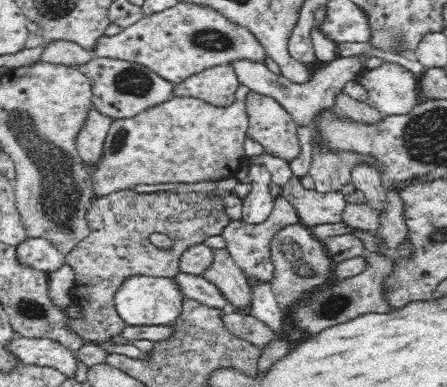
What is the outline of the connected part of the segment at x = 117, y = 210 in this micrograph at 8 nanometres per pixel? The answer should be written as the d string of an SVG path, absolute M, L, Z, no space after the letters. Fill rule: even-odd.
M156 186L156 190L152 190L152 194L140 194L134 187L115 191L94 199L85 216L89 226L89 235L79 242L72 252L65 255L66 264L72 267L75 274L74 286L70 290L72 299L77 306L80 306L79 310L84 316L76 318L66 314L65 325L81 338L84 345L99 346L103 342L120 336L126 324L117 314L114 301L118 288L128 278L132 278L132 276L175 277L178 273L180 258L188 248L196 246L196 244L204 244L204 241L210 236L224 234L226 226L233 221L224 209L225 194L222 195L218 190L188 190L188 186ZM154 232L169 236L173 240L173 249L160 251L154 247L148 239Z

